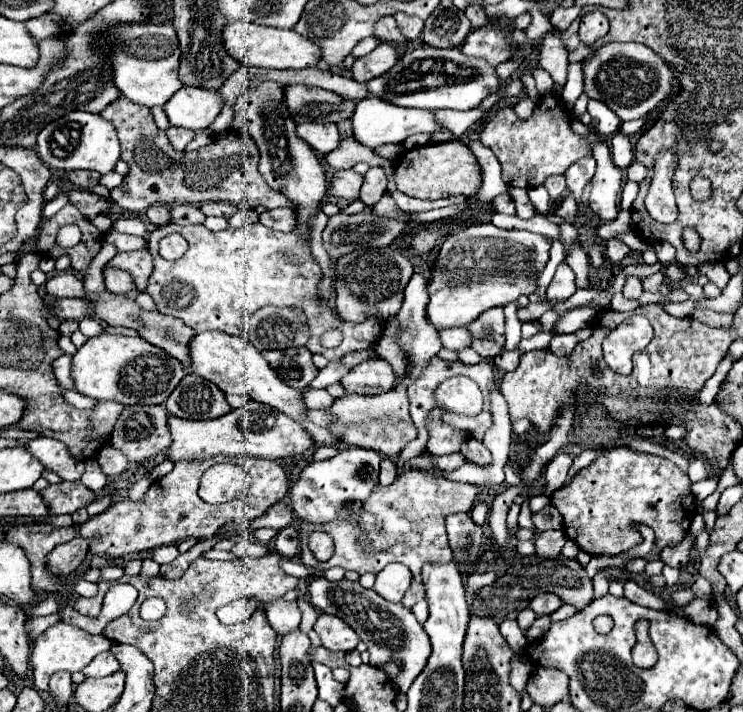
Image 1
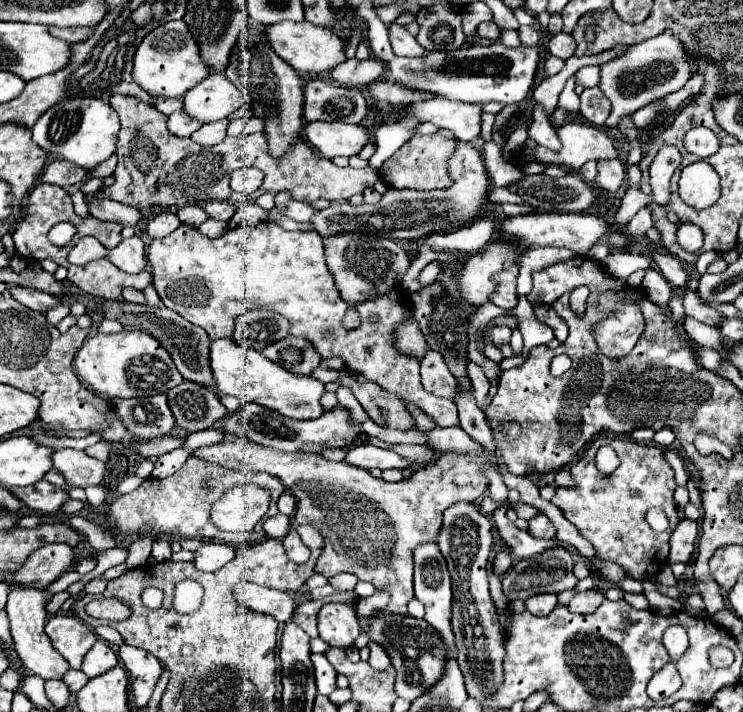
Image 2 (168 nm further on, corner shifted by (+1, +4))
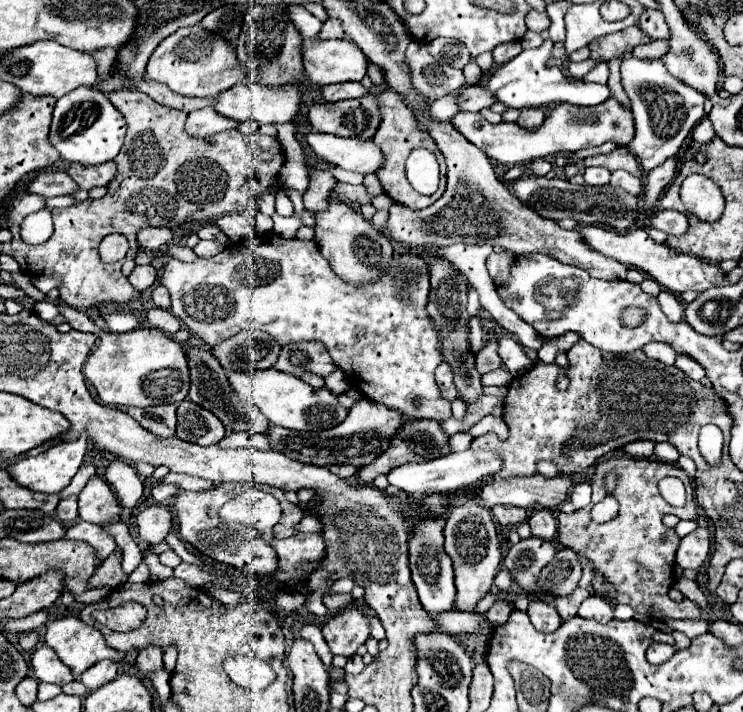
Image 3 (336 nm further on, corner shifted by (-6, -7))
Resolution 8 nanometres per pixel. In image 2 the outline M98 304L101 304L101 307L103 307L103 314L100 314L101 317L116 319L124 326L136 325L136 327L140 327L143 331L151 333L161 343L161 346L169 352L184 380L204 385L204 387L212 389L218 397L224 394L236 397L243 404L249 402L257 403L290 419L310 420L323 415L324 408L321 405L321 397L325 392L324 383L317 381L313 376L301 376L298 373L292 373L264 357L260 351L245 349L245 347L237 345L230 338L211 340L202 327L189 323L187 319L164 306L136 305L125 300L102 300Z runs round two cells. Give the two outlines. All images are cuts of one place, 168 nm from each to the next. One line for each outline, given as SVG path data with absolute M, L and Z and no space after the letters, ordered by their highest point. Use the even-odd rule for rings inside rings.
M102 300L98 304L101 304L101 307L103 307L103 314L100 314L101 317L116 319L124 326L136 325L136 327L140 327L143 331L151 333L161 343L161 346L169 352L184 380L204 385L204 387L212 389L218 397L221 395L220 391L216 391L213 372L210 369L210 345L212 340L209 339L209 336L202 327L189 323L187 319L164 306L136 305L125 300Z
M230 338L212 340L210 369L213 372L216 391L220 391L221 395L234 396L243 404L257 403L284 417L297 420L316 419L323 415L321 397L325 392L324 383L310 375L292 373L264 357L260 351L245 349Z

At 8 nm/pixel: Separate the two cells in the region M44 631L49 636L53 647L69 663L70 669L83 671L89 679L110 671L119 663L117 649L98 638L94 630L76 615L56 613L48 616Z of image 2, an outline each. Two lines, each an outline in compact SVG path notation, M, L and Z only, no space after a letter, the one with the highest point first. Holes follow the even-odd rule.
M73 614L48 616L44 631L70 669L80 670L86 653L98 640L94 630Z
M98 638L89 652L86 653L80 670L87 675L87 678L93 679L101 675L119 663L117 649Z

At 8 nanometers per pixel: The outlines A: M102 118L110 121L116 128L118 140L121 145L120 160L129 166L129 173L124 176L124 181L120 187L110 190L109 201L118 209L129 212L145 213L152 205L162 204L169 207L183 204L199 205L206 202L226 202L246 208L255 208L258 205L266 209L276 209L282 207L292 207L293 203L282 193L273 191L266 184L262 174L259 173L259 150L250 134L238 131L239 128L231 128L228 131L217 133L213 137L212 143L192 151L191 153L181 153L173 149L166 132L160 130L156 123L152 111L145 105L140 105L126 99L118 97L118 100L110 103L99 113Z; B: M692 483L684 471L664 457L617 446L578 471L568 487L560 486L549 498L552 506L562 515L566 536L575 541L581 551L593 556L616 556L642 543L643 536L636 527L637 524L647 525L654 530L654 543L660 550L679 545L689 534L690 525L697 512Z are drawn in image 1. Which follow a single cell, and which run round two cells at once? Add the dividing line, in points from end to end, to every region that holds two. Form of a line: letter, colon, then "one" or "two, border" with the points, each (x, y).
A: one
B: one

